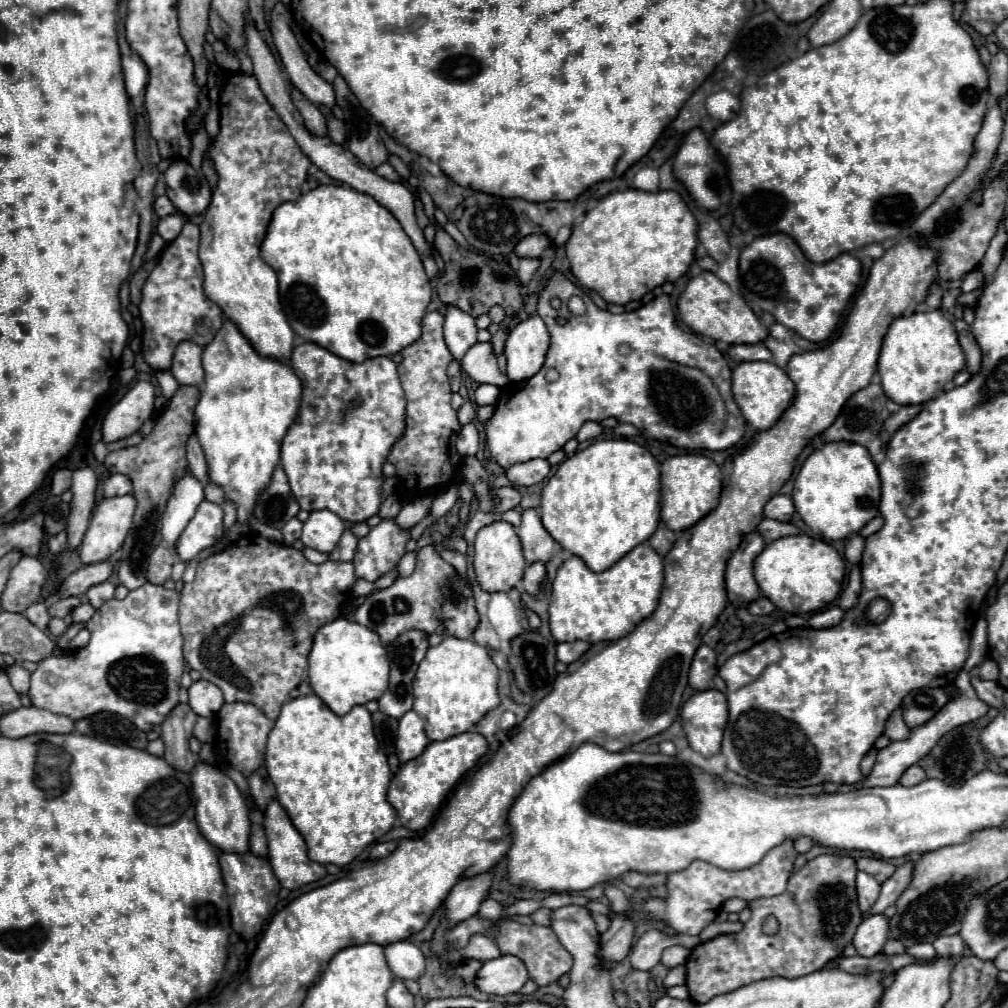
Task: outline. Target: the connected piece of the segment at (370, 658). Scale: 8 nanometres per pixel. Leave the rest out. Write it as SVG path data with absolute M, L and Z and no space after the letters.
M337 618L321 626L321 630L317 630L307 660L309 660L307 668L309 684L313 692L337 716L347 714L357 704L379 700L379 696L387 690L389 662L379 636L357 622L349 622L347 618Z

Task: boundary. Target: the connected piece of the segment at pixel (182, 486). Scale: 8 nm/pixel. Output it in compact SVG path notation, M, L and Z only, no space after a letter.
M187 474L177 480L173 494L167 502L167 510L163 514L163 524L161 524L163 542L169 550L175 552L175 544L177 544L177 538L181 536L181 530L185 530L185 526L193 518L203 498L205 498L203 484L195 480L193 474Z

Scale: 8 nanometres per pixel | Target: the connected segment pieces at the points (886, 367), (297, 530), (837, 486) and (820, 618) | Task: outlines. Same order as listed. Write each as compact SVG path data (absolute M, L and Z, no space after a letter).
M941 310L915 312L911 316L899 316L891 322L879 354L881 386L897 404L923 404L935 398L945 382L953 380L957 372L965 368L965 356L957 342L955 326Z
M293 518L281 528L281 532L283 532L283 544L293 546L293 542L299 540L299 536L301 536L301 522L297 518Z
M829 442L805 460L795 478L791 498L795 510L813 534L823 534L825 540L841 540L859 532L877 516L879 496L881 482L877 466L867 448L853 442Z
M831 606L831 608L825 608L821 612L815 612L809 618L809 626L811 628L831 628L831 626L839 624L841 618L843 618L843 612L839 610L839 606Z

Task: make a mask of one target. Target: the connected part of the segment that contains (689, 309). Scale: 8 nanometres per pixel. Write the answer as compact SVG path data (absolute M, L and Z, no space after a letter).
M703 272L687 284L685 292L677 302L677 310L681 320L695 332L713 340L723 340L727 344L757 344L769 336L769 330L761 324L761 320L753 314L747 302L739 292L731 290L721 278L713 272Z

